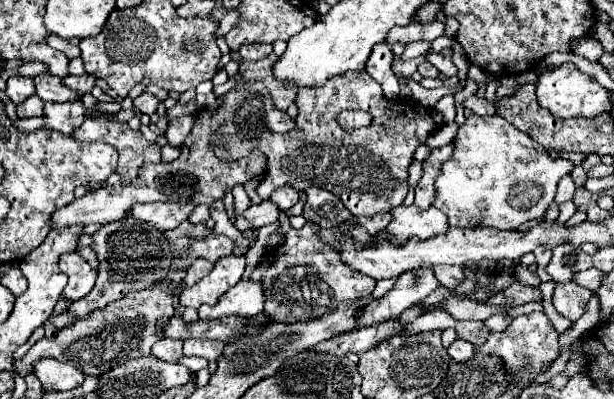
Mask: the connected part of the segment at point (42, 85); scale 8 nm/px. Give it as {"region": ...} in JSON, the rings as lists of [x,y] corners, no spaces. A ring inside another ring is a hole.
{"region":[[[42,73],[42,75],[34,77],[34,85],[36,85],[36,95],[44,101],[62,103],[62,101],[76,101],[78,99],[70,89],[66,89],[62,85],[60,77],[54,77],[50,73]]]}

